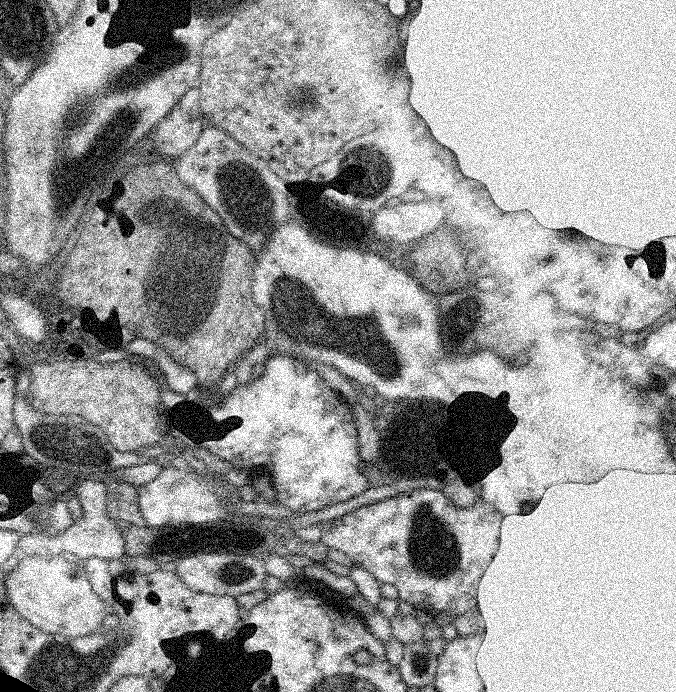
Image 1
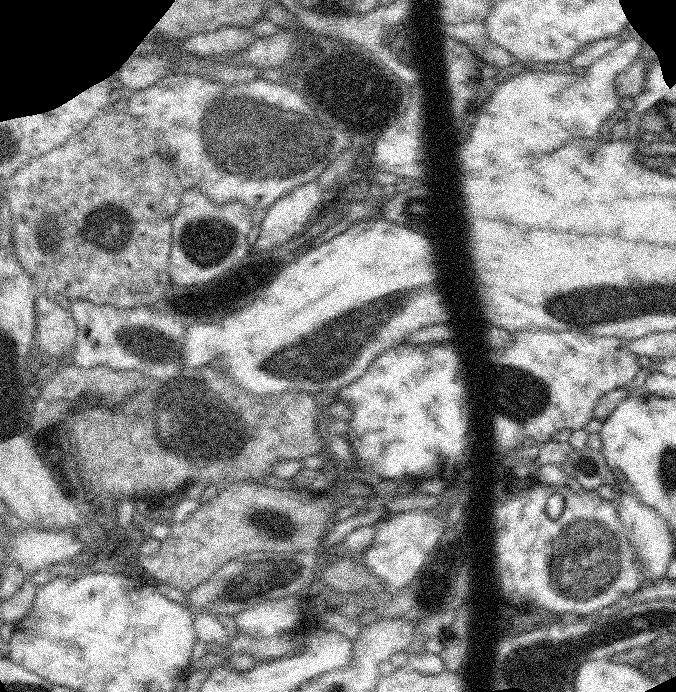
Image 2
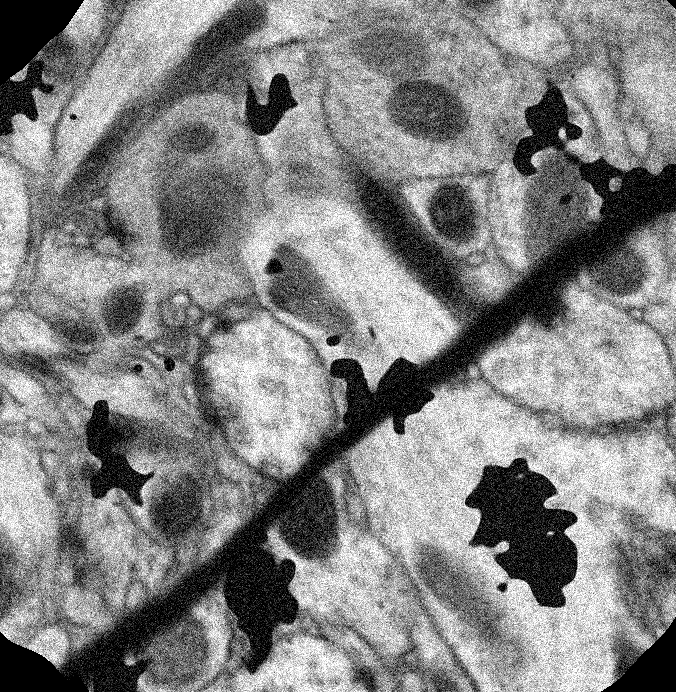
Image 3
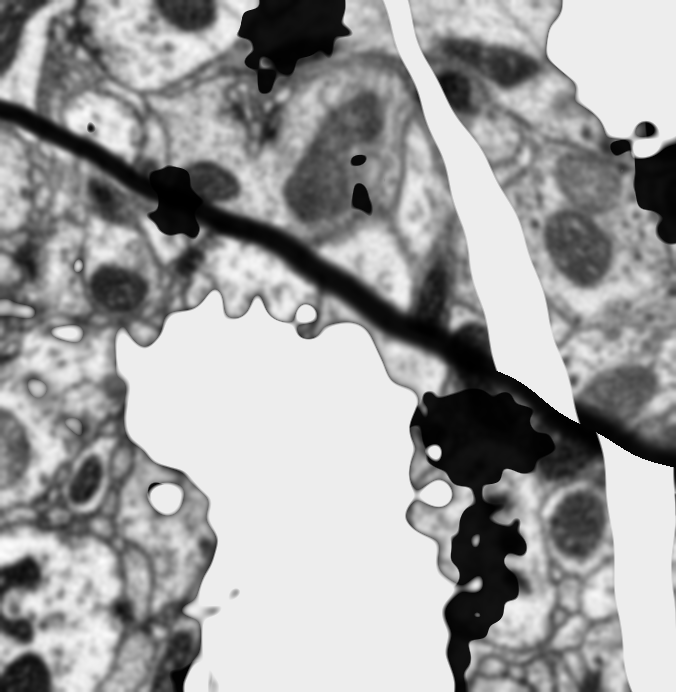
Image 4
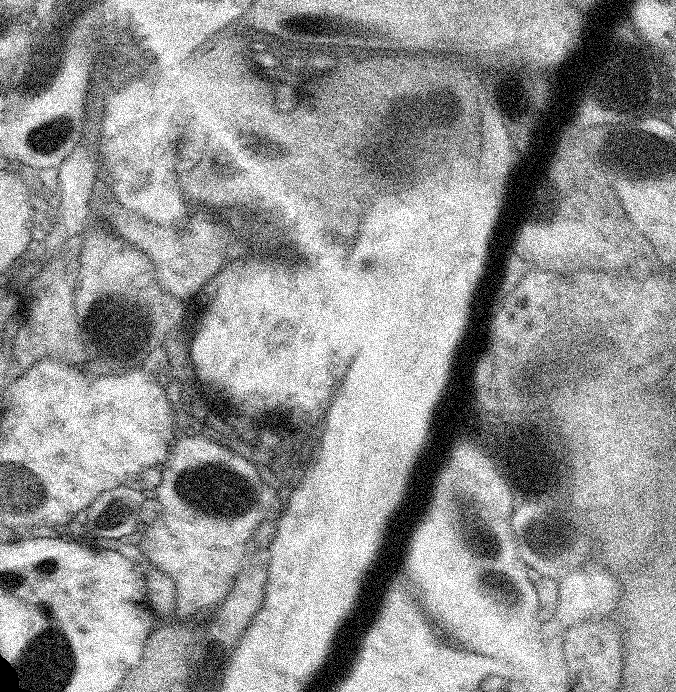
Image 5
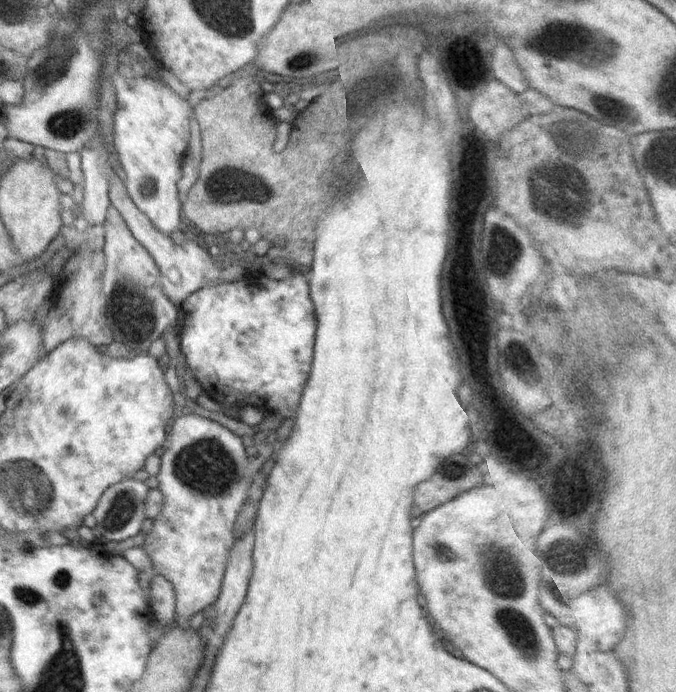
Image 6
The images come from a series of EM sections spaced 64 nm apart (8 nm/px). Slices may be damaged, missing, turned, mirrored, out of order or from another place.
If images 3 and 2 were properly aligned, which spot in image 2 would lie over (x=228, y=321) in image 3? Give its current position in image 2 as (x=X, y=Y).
(x=347, y=432)

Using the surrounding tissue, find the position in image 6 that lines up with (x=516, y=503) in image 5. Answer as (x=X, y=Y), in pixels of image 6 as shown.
(x=549, y=522)

